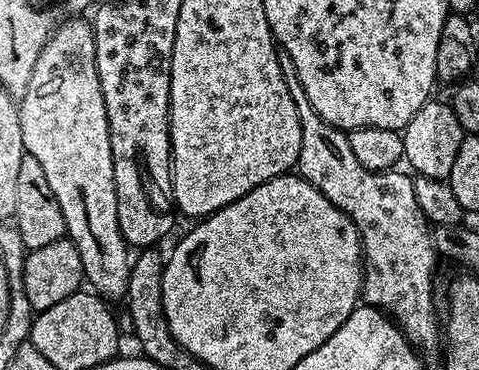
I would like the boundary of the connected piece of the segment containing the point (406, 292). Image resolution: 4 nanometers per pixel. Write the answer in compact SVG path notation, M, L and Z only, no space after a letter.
M278 48L277 58L279 71L283 71L283 83L287 83L295 111L299 111L301 142L296 172L327 195L339 211L347 214L361 236L361 301L392 317L414 349L422 354L433 353L436 349L438 352L443 345L443 325L439 320L438 302L437 305L433 302L433 272L437 269L439 256L433 245L430 222L425 220L415 199L413 177L408 172L397 173L401 171L367 171L367 167L355 159L346 130L336 129L313 110L315 102L307 99L307 91L303 91L303 83L299 83L291 55Z

